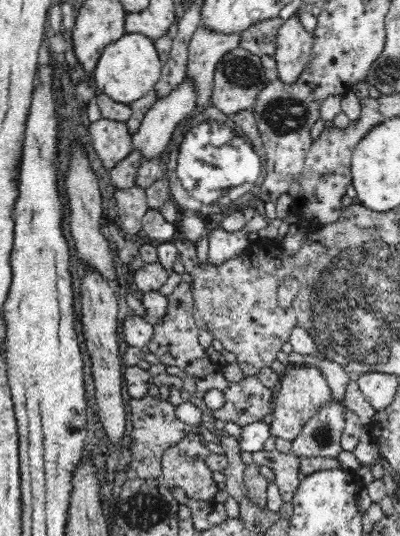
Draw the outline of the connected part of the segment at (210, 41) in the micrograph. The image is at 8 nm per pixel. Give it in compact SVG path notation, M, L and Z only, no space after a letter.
M198 27L188 45L186 76L195 84L196 104L210 106L214 73L221 58L239 46L241 32L224 34Z

